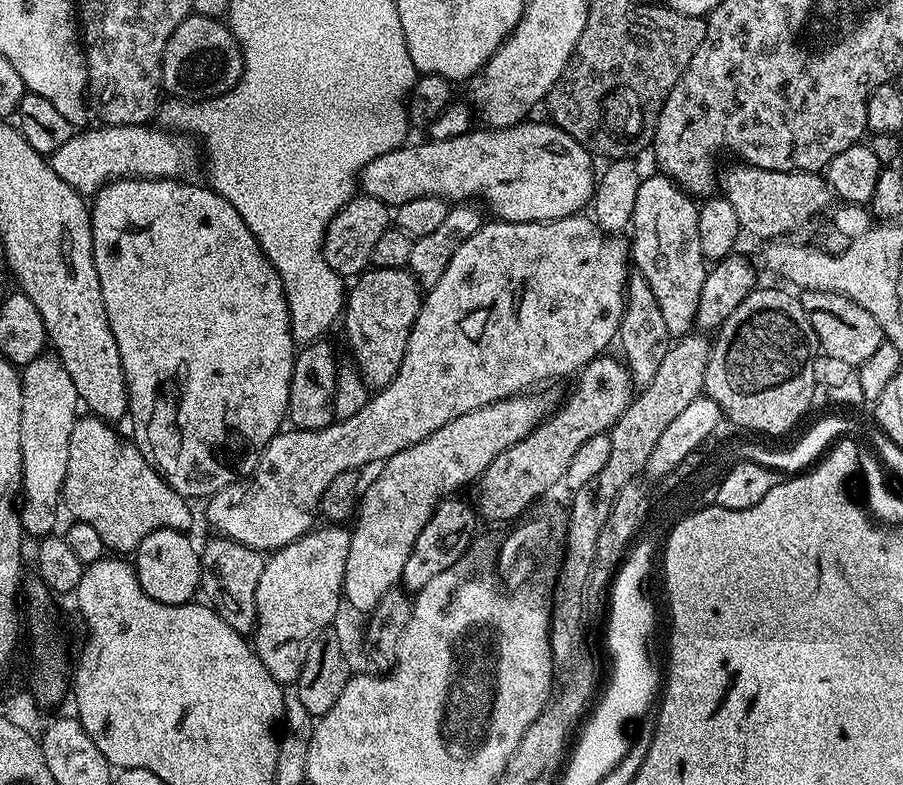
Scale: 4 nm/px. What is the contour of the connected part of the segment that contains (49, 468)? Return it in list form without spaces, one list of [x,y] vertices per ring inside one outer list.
[[[41,354],[26,365],[20,372],[22,386],[22,430],[20,431],[20,449],[22,450],[22,507],[19,509],[20,522],[25,533],[35,538],[43,538],[53,531],[56,524],[56,504],[61,503],[66,478],[66,466],[70,454],[70,430],[74,430],[74,422],[82,405],[78,390],[74,390],[74,382],[70,374],[62,366],[59,356]]]

